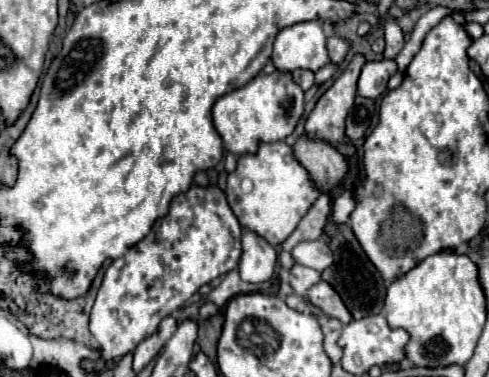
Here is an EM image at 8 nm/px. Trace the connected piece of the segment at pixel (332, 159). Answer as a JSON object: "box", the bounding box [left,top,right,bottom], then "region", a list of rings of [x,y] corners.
{"box":[294,135,348,191],"region":[[[308,135],[298,137],[294,157],[308,169],[322,191],[334,187],[348,173],[348,161],[336,147],[320,139],[310,139]]]}

